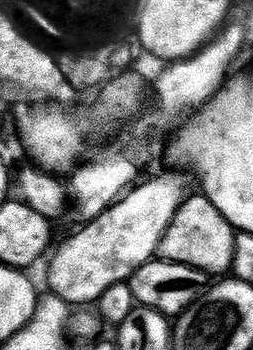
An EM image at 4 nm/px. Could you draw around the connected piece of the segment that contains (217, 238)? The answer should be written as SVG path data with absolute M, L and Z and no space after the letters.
M197 194L191 199L190 196L183 198L172 225L168 225L164 233L160 255L170 263L195 267L211 277L222 277L234 266L236 232L220 213L220 209L216 209L216 205L212 205L212 201L205 194Z

